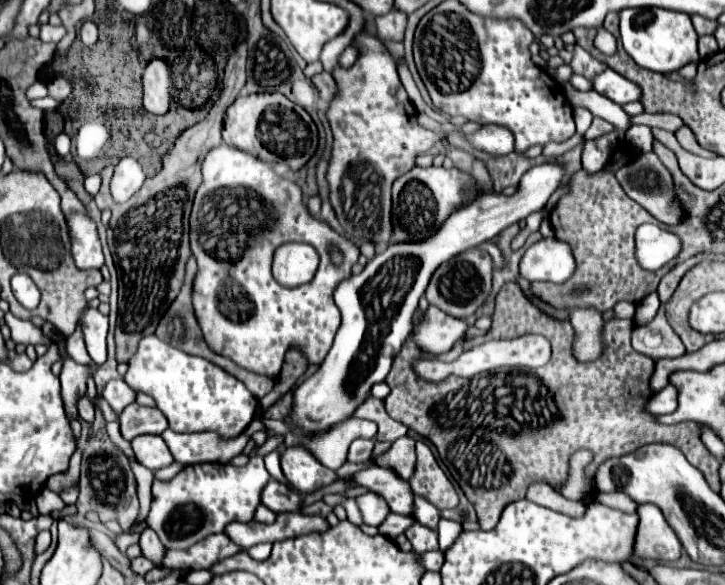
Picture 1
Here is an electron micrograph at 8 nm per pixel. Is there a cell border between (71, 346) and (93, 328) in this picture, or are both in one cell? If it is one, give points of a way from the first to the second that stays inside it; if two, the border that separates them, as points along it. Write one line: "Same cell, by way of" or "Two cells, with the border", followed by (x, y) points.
Two cells, with the border (82, 317), (82, 330), (84, 335), (84, 342), (86, 343), (88, 354), (90, 355), (90, 358), (93, 360), (95, 367)

